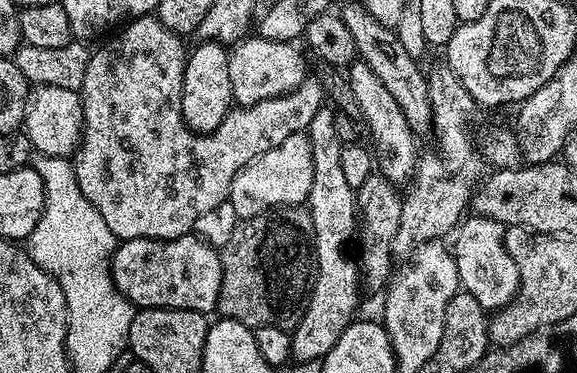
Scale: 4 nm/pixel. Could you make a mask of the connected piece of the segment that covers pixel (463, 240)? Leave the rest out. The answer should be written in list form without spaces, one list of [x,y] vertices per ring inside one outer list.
[[[471,214],[458,224],[453,239],[452,250],[461,290],[472,293],[487,313],[507,307],[518,294],[518,270],[506,248],[503,224]]]

